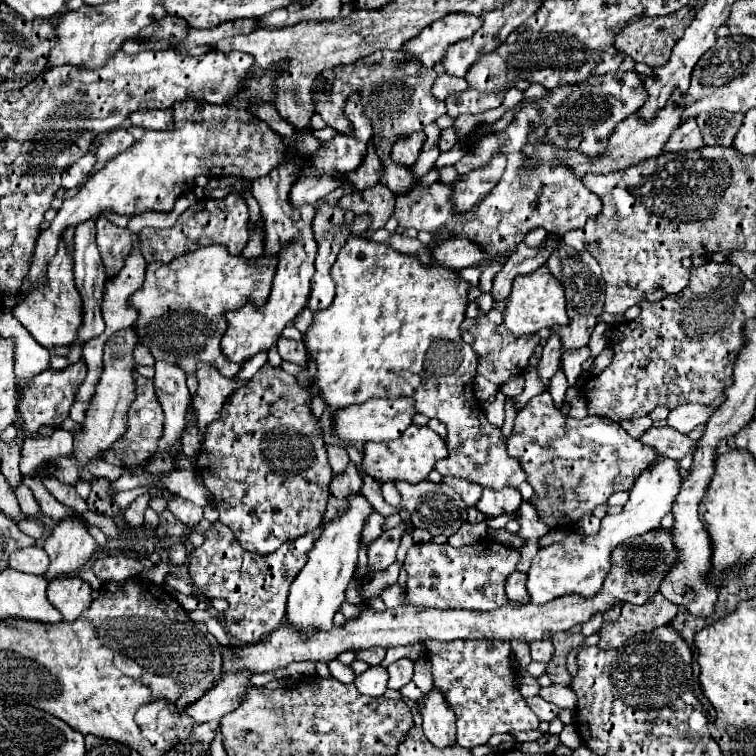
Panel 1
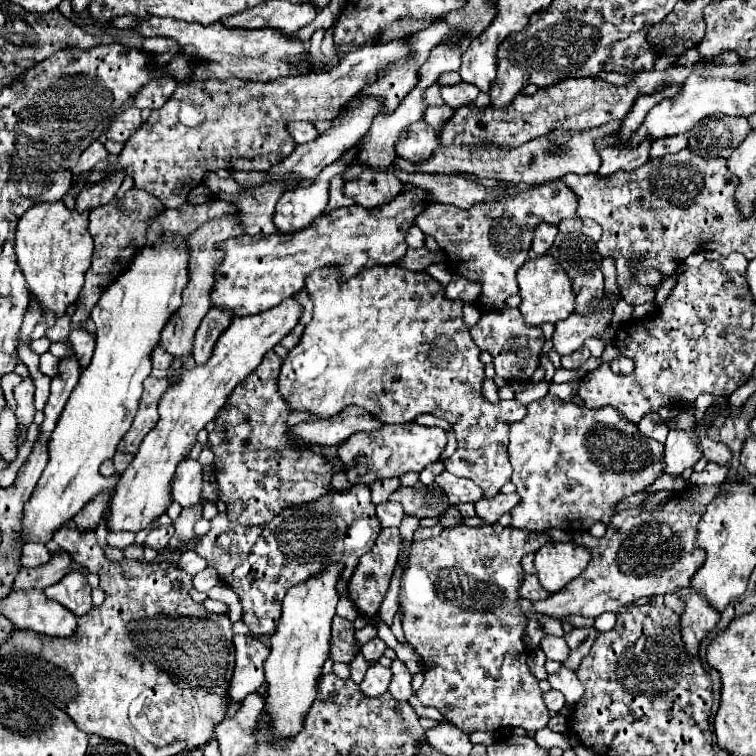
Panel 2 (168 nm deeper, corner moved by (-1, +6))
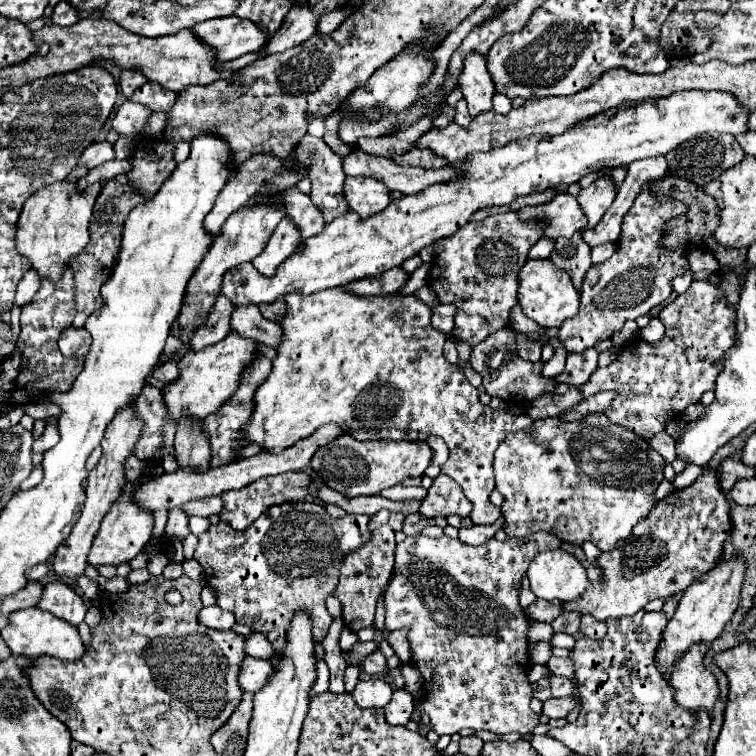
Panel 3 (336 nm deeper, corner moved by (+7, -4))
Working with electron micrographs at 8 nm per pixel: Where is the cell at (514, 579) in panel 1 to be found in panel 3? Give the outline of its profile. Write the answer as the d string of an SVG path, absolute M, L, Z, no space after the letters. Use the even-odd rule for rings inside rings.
M537 598L529 608L527 608L527 616L533 620L543 620L543 622L553 622L563 610L561 610L561 602L559 600L541 600Z

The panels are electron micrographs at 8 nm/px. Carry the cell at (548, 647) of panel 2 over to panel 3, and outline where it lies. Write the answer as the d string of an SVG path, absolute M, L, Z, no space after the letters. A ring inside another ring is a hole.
M551 656L549 662L547 662L547 668L549 668L555 676L565 676L565 678L573 676L573 672L575 672L571 658L555 658L555 656Z

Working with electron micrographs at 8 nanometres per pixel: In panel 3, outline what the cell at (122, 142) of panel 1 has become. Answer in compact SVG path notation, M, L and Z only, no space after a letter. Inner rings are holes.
M125 100L117 112L115 112L115 118L111 122L113 130L119 134L119 136L137 136L141 134L143 130L143 124L147 122L147 116L151 116L149 108L141 106L141 104L133 104L131 100Z

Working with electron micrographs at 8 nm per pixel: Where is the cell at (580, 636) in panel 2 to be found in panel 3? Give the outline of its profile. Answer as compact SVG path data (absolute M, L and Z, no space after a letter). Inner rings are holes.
M581 616L579 632L587 640L601 640L605 636L605 624L601 624L599 620L593 620L591 616Z

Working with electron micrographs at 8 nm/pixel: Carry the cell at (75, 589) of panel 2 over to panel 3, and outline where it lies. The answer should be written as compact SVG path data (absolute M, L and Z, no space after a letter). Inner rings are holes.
M63 582L47 584L37 606L41 610L51 612L53 616L57 616L61 620L67 620L73 626L79 626L87 612L85 600L71 586L63 584Z

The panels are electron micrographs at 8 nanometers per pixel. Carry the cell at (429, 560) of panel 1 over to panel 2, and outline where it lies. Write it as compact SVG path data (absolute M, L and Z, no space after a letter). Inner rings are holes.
M457 524L453 528L443 528L443 532L435 538L427 538L427 540L413 540L411 542L411 558L409 564L401 576L401 590L399 590L399 610L403 612L403 632L407 638L407 644L413 646L423 664L425 664L425 682L423 686L417 690L417 698L423 706L431 706L437 708L451 724L455 724L459 730L471 734L475 730L485 730L485 732L493 732L499 728L511 728L511 726L519 726L525 730L539 730L545 728L549 722L549 710L543 702L543 692L539 690L539 680L531 674L529 666L527 666L527 644L523 640L525 634L525 626L527 626L527 618L521 612L519 604L519 586L521 586L521 578L523 578L523 566L521 566L521 558L529 552L537 552L541 548L541 544L549 542L551 538L543 532L535 532L535 530L517 530L513 526L503 528L501 524L491 524L491 526L479 526L479 528L469 528L463 524Z

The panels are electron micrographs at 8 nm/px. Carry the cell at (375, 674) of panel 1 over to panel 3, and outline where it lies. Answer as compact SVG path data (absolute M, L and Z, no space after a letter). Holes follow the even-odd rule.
M359 680L351 696L359 708L383 708L391 700L391 692L391 686L383 680Z

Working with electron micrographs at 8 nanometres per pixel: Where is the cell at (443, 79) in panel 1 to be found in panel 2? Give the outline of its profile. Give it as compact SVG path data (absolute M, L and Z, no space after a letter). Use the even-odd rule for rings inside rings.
M461 82L455 86L441 86L441 96L447 106L453 106L457 110L465 104L475 102L479 96L479 90L477 90L477 86L473 86L469 82Z

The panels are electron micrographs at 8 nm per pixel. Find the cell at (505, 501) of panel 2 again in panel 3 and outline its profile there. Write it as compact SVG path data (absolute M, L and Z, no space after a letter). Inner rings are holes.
M503 518L495 520L493 524L475 524L471 528L461 528L459 530L459 540L465 542L465 544L473 544L473 546L479 546L483 544L485 540L493 538L493 534L503 526Z

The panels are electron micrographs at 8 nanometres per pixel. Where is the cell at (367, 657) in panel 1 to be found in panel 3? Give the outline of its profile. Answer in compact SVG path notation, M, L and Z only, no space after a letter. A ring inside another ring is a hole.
M377 648L375 652L371 652L365 660L363 660L363 664L361 664L361 668L363 668L363 672L367 672L367 674L377 674L377 672L385 672L387 668L385 668L385 658L383 658L383 654L381 654L381 650Z

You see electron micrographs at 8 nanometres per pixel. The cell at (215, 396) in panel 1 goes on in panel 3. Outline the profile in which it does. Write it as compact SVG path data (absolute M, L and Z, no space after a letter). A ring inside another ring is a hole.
M219 294L213 308L209 310L205 324L193 332L193 340L189 342L191 350L201 350L223 340L231 332L231 312L233 304L229 304L229 300L225 300L225 296Z

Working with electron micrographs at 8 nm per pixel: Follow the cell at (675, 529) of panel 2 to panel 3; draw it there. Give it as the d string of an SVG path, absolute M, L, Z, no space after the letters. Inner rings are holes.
M705 468L705 472L687 488L673 490L659 500L647 518L647 534L621 540L615 550L603 552L595 562L589 562L577 544L561 544L561 548L573 554L585 568L591 580L589 588L579 600L563 606L563 612L591 614L595 620L623 618L639 612L647 602L655 598L669 598L681 594L687 584L705 570L711 570L723 552L723 542L731 530L729 502L725 500L717 472Z

